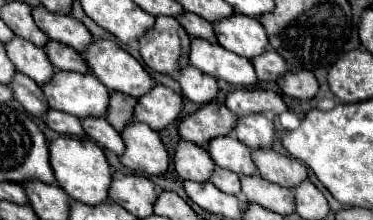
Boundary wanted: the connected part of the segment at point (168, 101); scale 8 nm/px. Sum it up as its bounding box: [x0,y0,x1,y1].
[135,85,183,131]

